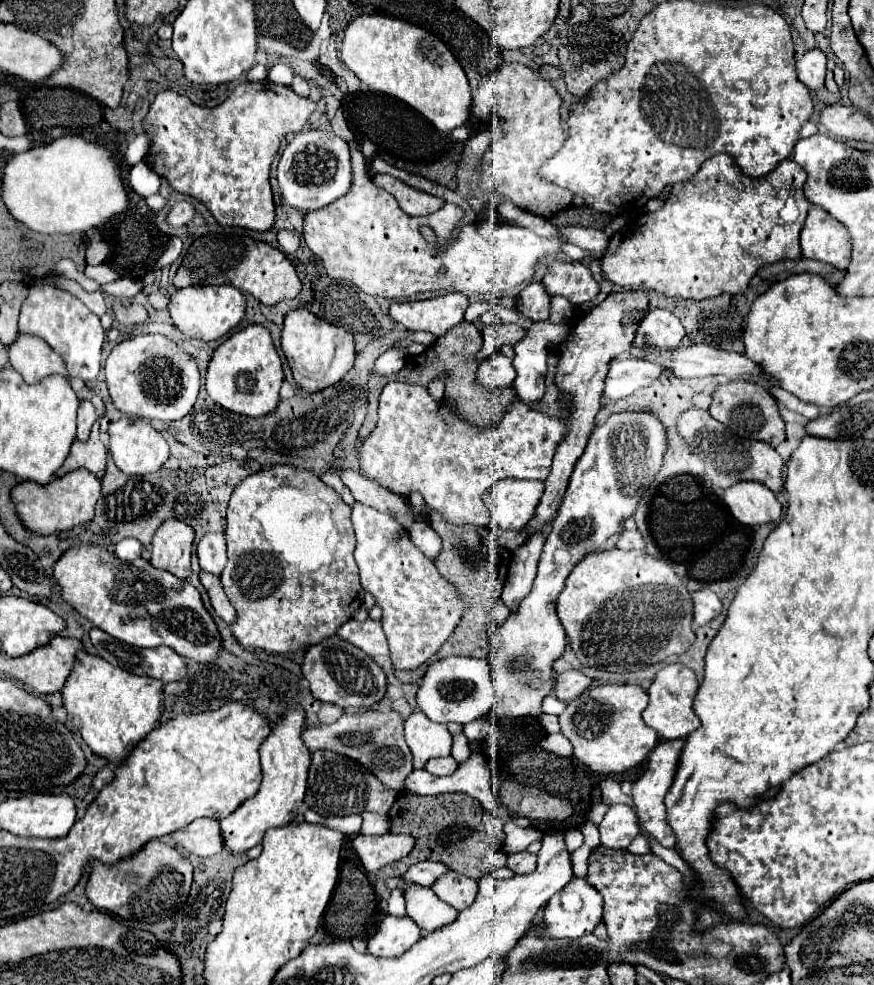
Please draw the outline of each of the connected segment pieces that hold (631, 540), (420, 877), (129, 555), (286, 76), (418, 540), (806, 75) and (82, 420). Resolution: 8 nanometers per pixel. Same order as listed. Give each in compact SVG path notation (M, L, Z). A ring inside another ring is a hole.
M624 530L620 534L616 546L622 548L622 550L642 550L644 548L644 540L642 540L638 530Z
M418 862L414 866L410 866L404 874L402 880L406 884L418 884L418 886L432 886L432 882L436 878L440 878L444 872L448 872L448 868L440 862Z
M124 538L114 546L114 554L118 556L118 560L122 562L132 562L136 558L140 558L142 554L142 544L134 538Z
M276 64L276 66L272 66L272 68L270 68L270 74L268 74L268 80L276 82L276 84L284 84L284 86L290 86L292 78L294 78L294 72L292 72L292 68L286 66L286 64Z
M414 522L414 526L410 526L410 536L412 536L412 542L416 544L416 546L420 546L420 550L424 552L424 554L428 554L430 558L436 558L438 556L438 552L440 552L440 548L442 548L442 542L440 542L440 538L438 538L438 534L430 528L430 524L428 522Z
M812 48L804 52L800 58L796 58L796 74L798 74L798 80L804 82L810 90L824 88L824 76L826 76L824 52L818 48Z
M84 400L84 402L80 402L80 408L78 408L78 440L88 440L88 436L90 436L90 428L92 428L92 424L96 422L96 410L94 410L94 406L92 406L92 402L88 402L88 400Z

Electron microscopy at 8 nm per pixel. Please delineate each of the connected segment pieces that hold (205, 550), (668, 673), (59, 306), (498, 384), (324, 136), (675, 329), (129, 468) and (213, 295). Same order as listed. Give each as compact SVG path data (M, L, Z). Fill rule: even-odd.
M208 532L198 542L198 558L200 568L206 572L212 572L220 576L220 572L226 566L226 540L222 532Z
M668 664L668 666L664 666L656 674L652 686L648 688L650 704L642 712L644 722L648 726L652 726L666 740L686 738L692 730L696 730L700 726L700 720L692 710L692 702L694 702L698 686L700 686L700 682L698 682L696 674L688 666L684 666L684 664Z
M42 278L30 286L30 292L20 310L20 332L46 340L64 358L70 378L92 382L98 376L100 350L106 330L100 326L100 318L90 312L82 300L56 288L50 278Z
M502 352L494 354L492 358L486 358L484 362L480 362L478 372L476 372L476 382L486 388L492 394L498 394L506 388L512 386L514 382L514 366L512 360L506 358Z
M304 130L294 136L286 146L280 164L278 164L278 182L280 192L286 204L296 210L312 212L320 210L340 196L348 194L352 188L352 166L350 166L350 148L346 140L326 130Z
M652 308L646 318L640 322L640 328L636 332L636 346L642 344L654 344L662 350L666 348L676 348L680 346L680 340L686 336L680 320L668 312L668 310L660 310L660 308Z
M120 418L108 428L108 450L112 454L114 464L124 474L148 474L160 470L160 466L168 460L168 444L160 432L156 432L148 422L138 418Z
M188 286L182 290L176 290L168 304L170 316L174 324L190 338L200 340L216 340L226 336L230 330L234 330L240 320L244 318L246 310L246 298L244 294L234 286Z

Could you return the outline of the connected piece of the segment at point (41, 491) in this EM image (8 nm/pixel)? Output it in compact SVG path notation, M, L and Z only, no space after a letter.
M78 468L46 486L40 486L36 482L20 482L12 488L12 502L16 506L16 514L20 518L20 524L26 526L26 530L32 530L34 534L58 534L64 530L70 530L74 526L86 524L94 518L94 506L100 498L100 480L94 478L92 472Z

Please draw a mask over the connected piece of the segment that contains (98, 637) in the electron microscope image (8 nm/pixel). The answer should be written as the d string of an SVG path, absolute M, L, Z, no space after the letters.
M100 628L90 630L90 642L94 644L98 656L108 660L112 666L128 670L136 676L150 676L162 682L178 682L186 676L186 662L172 648L160 646L138 650L108 636Z

